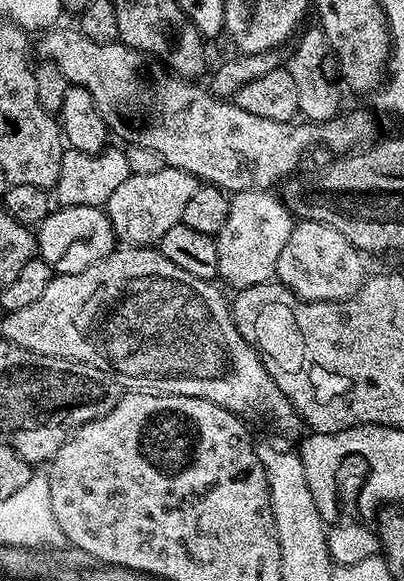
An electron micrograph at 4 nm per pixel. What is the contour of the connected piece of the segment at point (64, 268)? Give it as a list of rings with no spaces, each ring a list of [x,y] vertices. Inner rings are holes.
[[[60,206],[42,220],[35,231],[38,257],[46,260],[56,274],[86,272],[117,249],[118,239],[108,213],[98,206]]]

